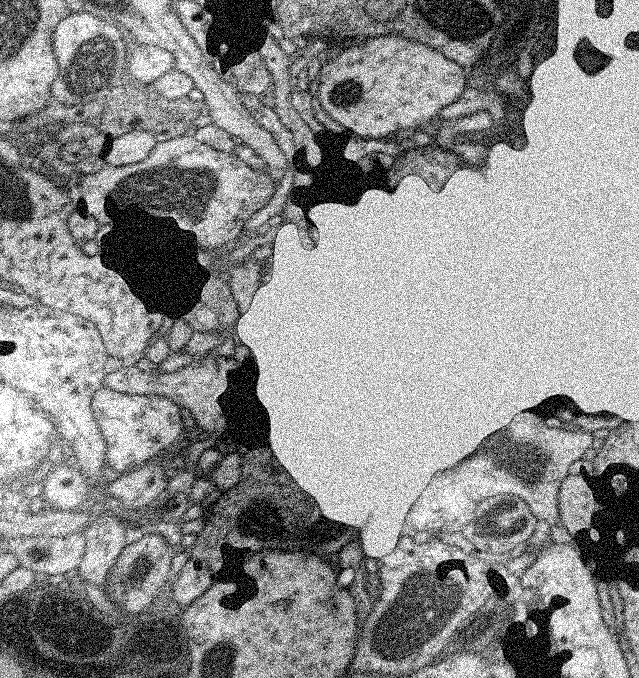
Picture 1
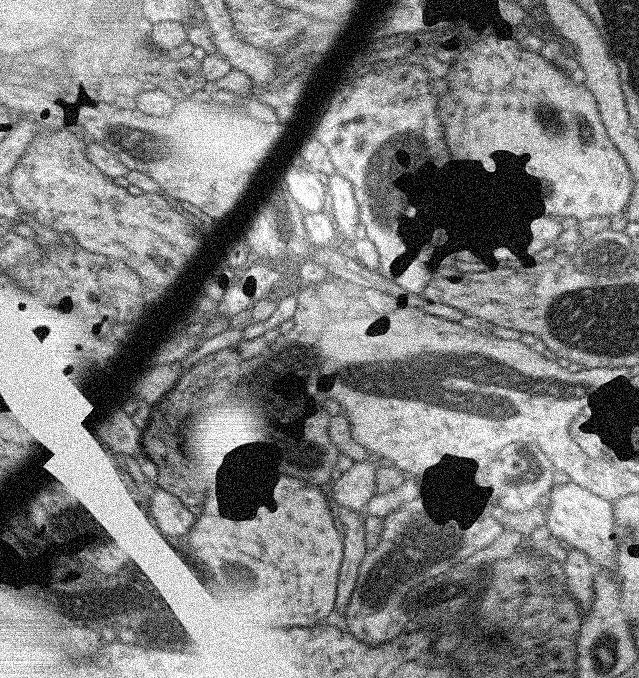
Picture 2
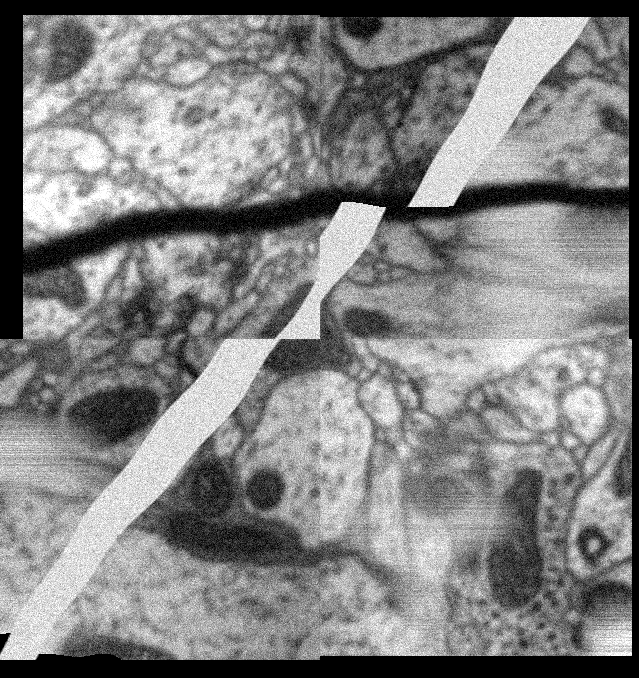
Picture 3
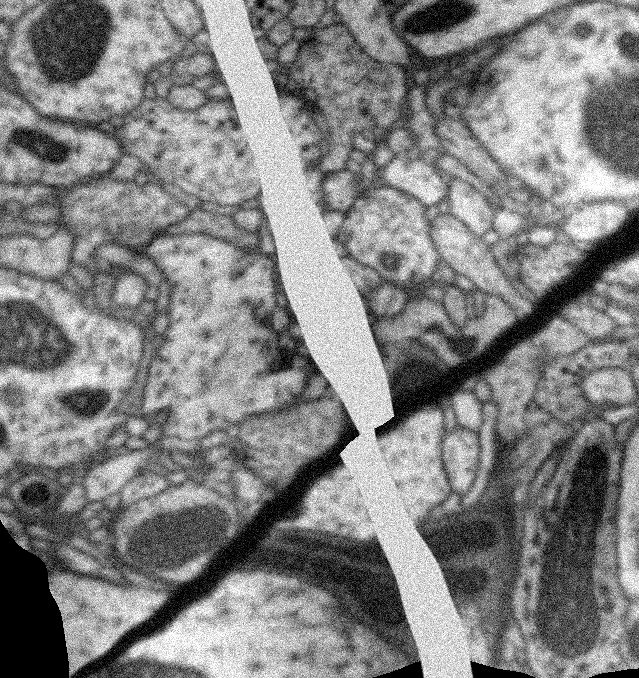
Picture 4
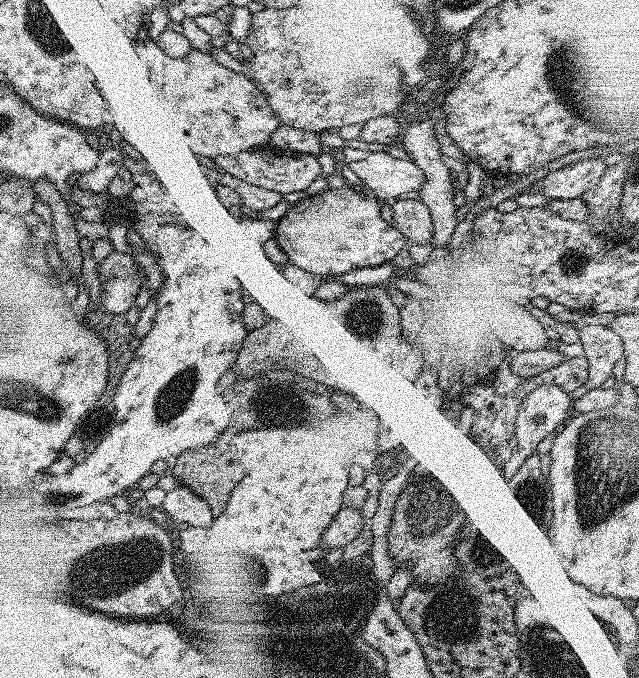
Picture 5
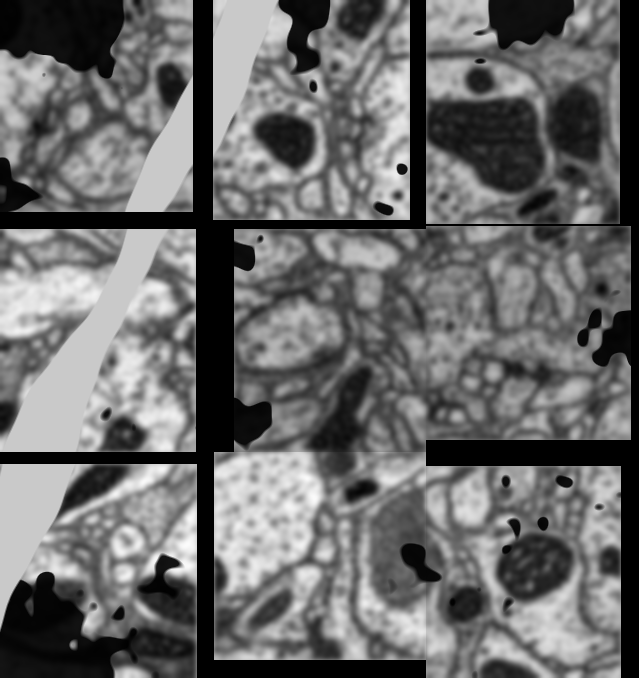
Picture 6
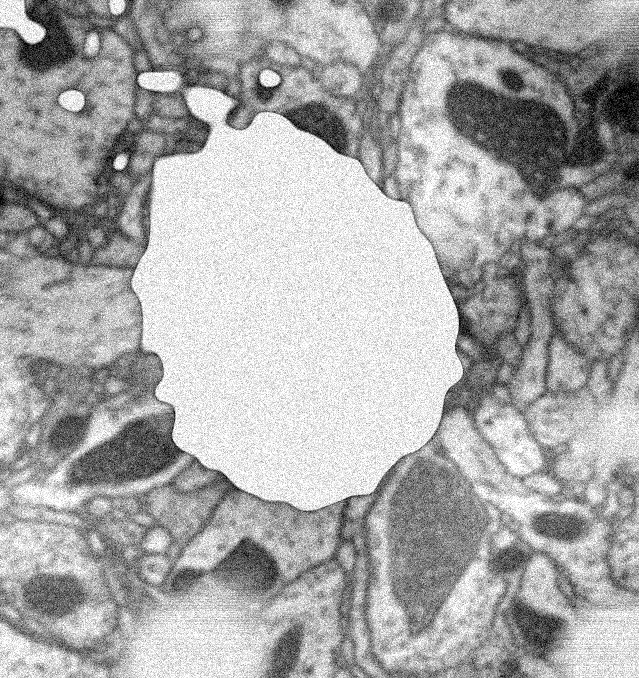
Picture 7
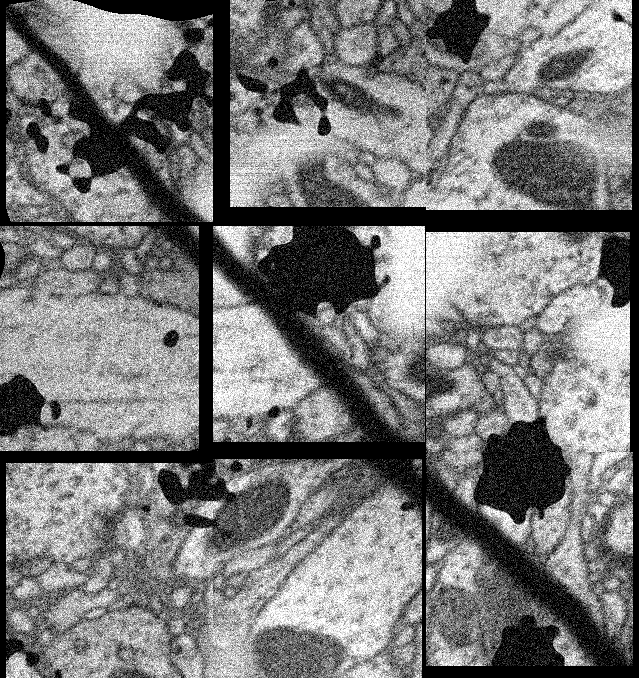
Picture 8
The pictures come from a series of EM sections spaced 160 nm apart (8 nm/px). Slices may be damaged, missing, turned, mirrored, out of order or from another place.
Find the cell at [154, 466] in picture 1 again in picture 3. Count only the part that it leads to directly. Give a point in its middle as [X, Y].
[148, 347]

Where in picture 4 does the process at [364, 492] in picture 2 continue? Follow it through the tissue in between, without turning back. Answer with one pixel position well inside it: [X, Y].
[460, 451]

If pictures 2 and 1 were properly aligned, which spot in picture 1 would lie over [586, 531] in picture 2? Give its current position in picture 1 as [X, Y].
[555, 580]

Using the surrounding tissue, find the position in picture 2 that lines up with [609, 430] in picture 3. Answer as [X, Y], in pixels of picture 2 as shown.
[584, 512]

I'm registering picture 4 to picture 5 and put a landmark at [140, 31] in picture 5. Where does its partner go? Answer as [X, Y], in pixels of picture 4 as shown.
[153, 98]

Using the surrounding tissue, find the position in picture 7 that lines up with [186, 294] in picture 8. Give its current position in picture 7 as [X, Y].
[125, 247]

